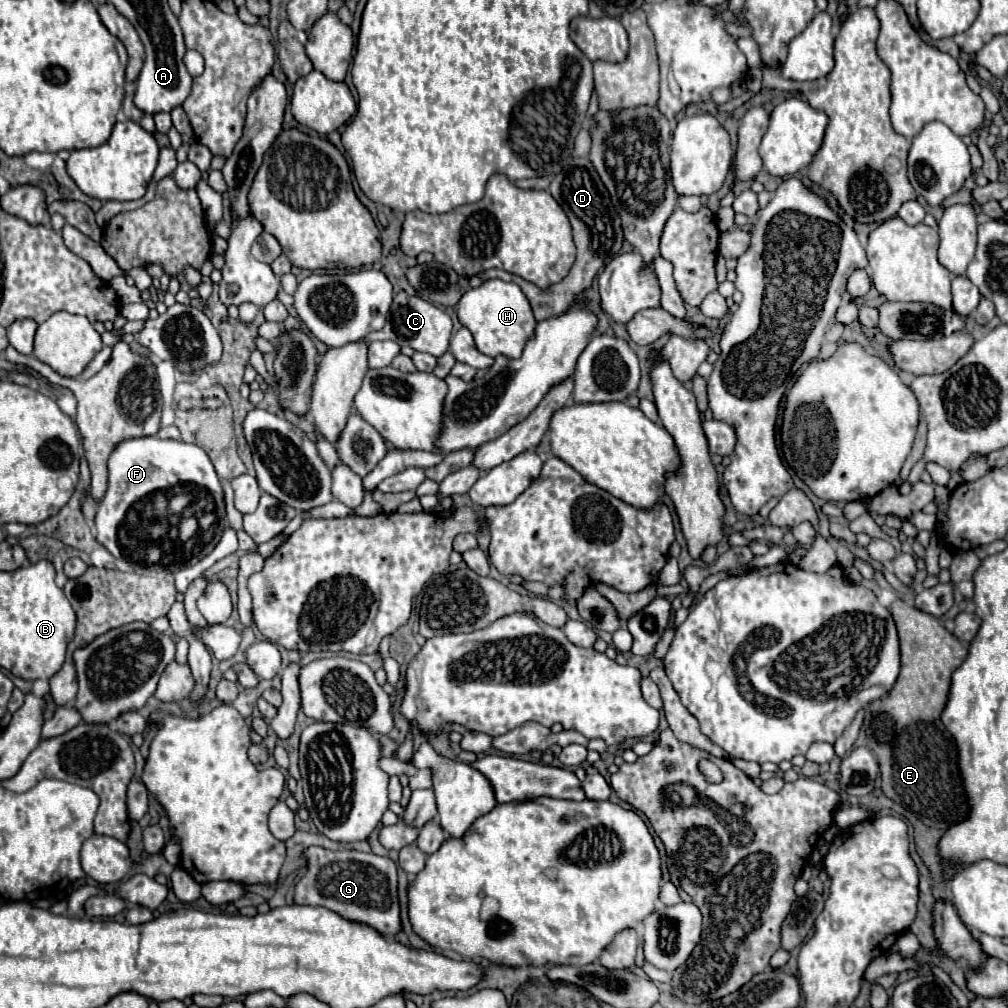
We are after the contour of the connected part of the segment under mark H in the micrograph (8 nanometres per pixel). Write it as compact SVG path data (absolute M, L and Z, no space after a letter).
M489 279L481 287L469 289L457 303L457 315L459 321L473 333L477 349L481 349L481 353L489 357L503 355L517 359L537 327L533 309L521 287L517 283L505 283L501 279Z

